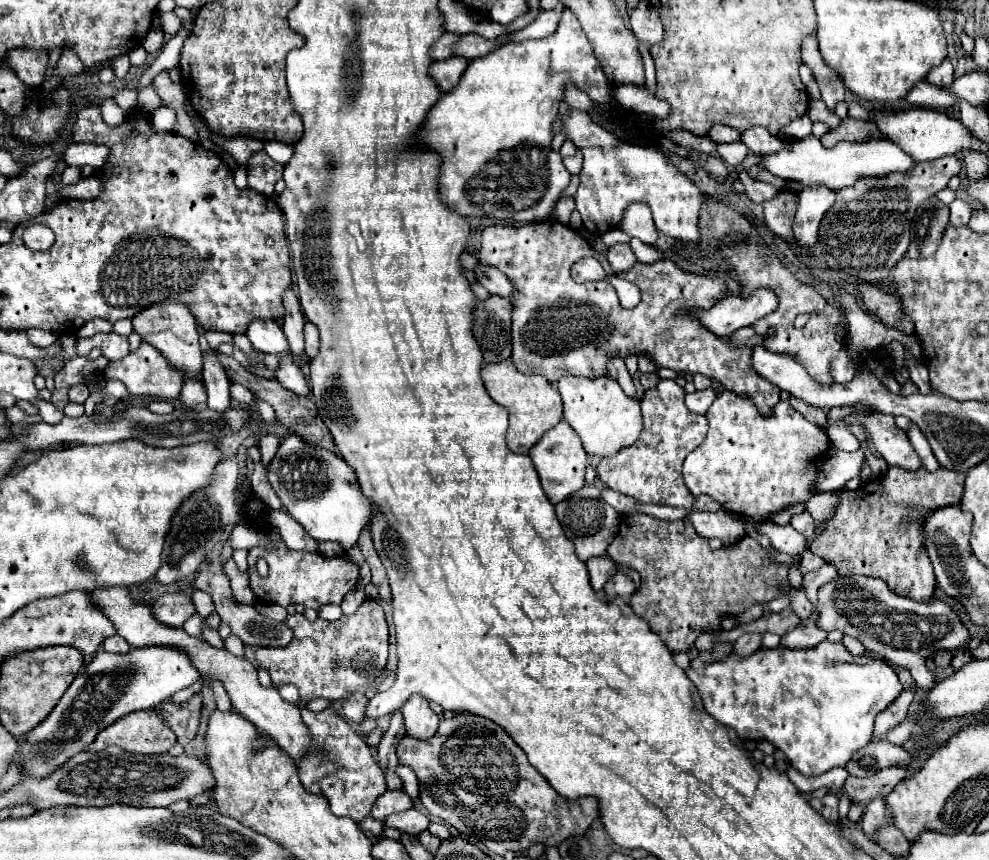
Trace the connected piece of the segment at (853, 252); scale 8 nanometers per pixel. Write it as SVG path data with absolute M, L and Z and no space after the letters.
M938 158L916 164L908 172L890 172L888 176L866 176L854 186L836 192L836 202L820 224L818 246L830 270L846 272L868 284L890 280L892 268L902 260L910 244L910 224L916 208L948 186L948 180L960 174L958 158Z

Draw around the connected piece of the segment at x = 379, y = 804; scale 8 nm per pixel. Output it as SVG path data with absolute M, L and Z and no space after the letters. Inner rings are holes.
M386 790L374 804L372 808L372 818L376 820L384 820L386 816L390 814L396 814L396 812L402 812L402 810L408 810L412 808L412 800L410 796L404 792L404 790Z

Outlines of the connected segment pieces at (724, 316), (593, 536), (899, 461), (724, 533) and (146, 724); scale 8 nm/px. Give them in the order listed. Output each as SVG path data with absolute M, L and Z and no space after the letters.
M758 288L752 296L724 298L710 310L696 312L702 324L716 336L730 336L744 326L752 326L756 320L778 308L778 296L770 288Z
M584 486L578 492L574 492L572 496L568 496L566 500L556 504L556 516L562 524L564 534L574 542L576 546L576 554L582 562L586 562L588 558L596 558L596 556L604 556L608 544L614 540L614 536L618 534L618 518L620 514L602 500L600 496L600 488L596 486Z
M874 412L874 414L866 414L862 418L862 424L870 434L874 448L882 454L882 458L890 466L900 466L904 470L918 470L922 466L922 460L908 444L906 432L896 428L894 416Z
M724 508L718 512L694 512L688 518L700 536L720 538L724 544L734 544L746 534L744 516L736 516Z
M144 710L128 714L104 728L86 750L100 752L112 744L136 754L164 754L176 744L176 736L172 736L172 730L160 720L160 714Z

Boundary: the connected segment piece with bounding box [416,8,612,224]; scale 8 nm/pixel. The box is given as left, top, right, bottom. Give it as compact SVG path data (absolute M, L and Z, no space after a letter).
M568 8L562 12L560 26L552 36L544 40L506 42L488 56L468 62L456 88L442 94L438 104L428 110L428 118L416 138L424 150L442 156L438 192L444 206L466 218L510 218L520 224L548 220L556 198L570 182L570 172L564 168L562 156L550 150L552 120L558 114L558 102L564 98L566 82L574 82L594 102L610 102L612 98L608 78L602 72L578 18Z

